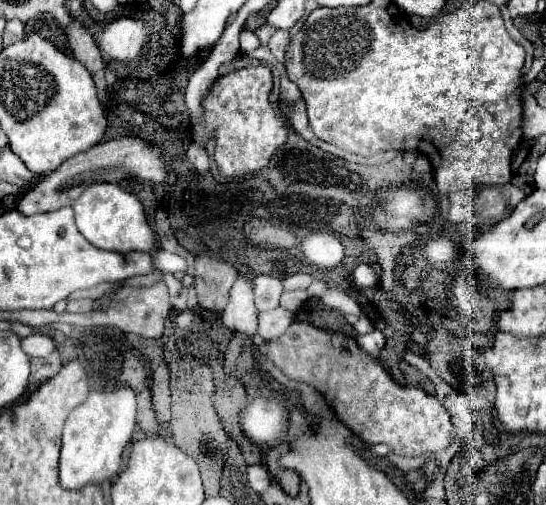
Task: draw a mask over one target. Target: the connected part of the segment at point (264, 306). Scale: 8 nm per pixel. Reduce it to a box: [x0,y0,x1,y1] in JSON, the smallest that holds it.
[254,275,282,311]

